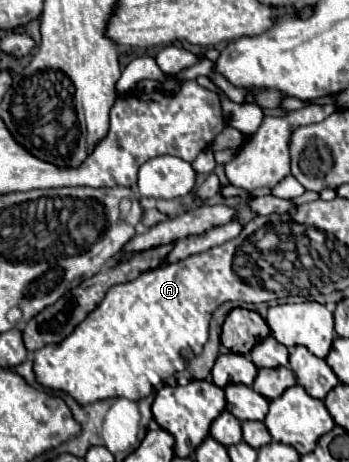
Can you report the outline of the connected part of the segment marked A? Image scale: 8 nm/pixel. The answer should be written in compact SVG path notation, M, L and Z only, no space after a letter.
M221 244L221 246L211 248L211 250L207 250L207 252L193 254L193 256L189 256L189 258L185 258L185 260L179 260L179 262L165 264L165 266L159 266L159 268L155 268L155 270L143 272L143 274L139 274L139 276L137 276L135 280L131 280L131 282L111 286L111 290L107 292L105 300L103 300L103 302L101 302L101 304L99 304L99 306L97 306L97 308L95 308L95 310L87 316L87 320L85 320L85 322L81 322L81 324L75 328L75 332L73 332L69 338L65 338L61 344L55 344L55 346L45 346L45 348L35 350L35 366L33 366L33 370L35 370L37 382L39 382L39 384L43 384L43 386L47 386L47 388L53 388L53 390L63 390L63 392L71 394L71 396L73 396L79 404L91 404L91 402L97 402L97 400L107 400L107 398L115 398L115 396L125 396L125 398L131 398L131 400L140 400L145 398L145 396L149 396L149 388L154 390L157 385L155 382L161 383L165 379L169 378L169 376L173 376L175 372L185 370L187 362L189 362L191 358L195 358L195 356L199 356L199 354L203 352L203 346L205 346L205 342L207 342L207 332L209 332L209 318L211 318L213 310L217 310L223 302L247 302L247 304L261 304L261 302L269 302L269 300L277 298L277 294L275 294L275 292L269 292L269 290L263 290L263 288L251 288L249 284L245 284L245 282L237 276L237 272L235 272L233 268L225 266L225 264L233 264L233 260L231 260L231 262L227 262L225 258L227 258L227 256L225 256L225 244Z

